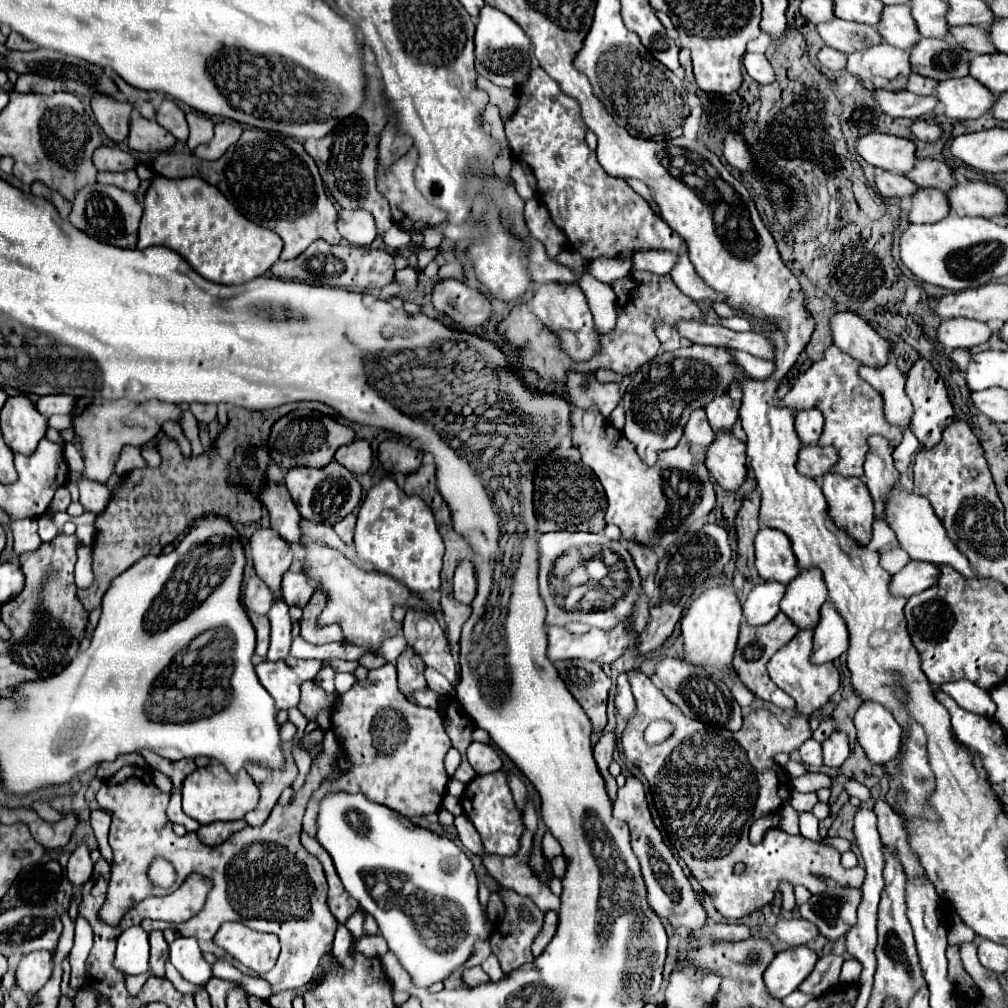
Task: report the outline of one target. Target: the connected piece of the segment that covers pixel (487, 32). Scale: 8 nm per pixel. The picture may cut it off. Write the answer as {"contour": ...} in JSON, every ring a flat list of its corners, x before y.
{"contour":[[484,6,478,18,474,44,476,44,476,72,480,76,504,88,520,88,522,82,526,82,530,70,530,40,524,34,524,30,518,24,514,24,510,16,506,16,496,8]]}

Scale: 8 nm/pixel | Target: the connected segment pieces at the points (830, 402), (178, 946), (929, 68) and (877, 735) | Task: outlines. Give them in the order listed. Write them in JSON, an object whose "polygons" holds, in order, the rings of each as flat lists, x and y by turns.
{"polygons":[[[828,348,820,360,816,360,804,374,796,378,796,384,780,400,782,406,792,408,794,412,804,408,818,408,824,414,824,430,820,436,820,446,834,446,838,450,838,464,834,472,840,476,862,476,862,464,868,452,868,436,880,434,890,440,896,448,902,442,902,430,884,418,884,400,868,382,858,374,862,366,860,360,842,354,838,348]],[[176,938,170,944,170,962,192,984,206,984,212,978,210,964,202,958,198,942,194,938]],[[922,38,910,50,910,68,914,74,938,82,962,78,968,74,968,52,950,40]],[[862,702,854,716,858,742,874,764,884,766,900,750,902,728,892,712,878,702]]]}

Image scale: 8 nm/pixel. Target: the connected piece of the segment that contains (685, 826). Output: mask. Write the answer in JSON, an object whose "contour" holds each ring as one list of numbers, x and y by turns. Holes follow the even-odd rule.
{"contour":[[638,668,626,672,632,694,636,698,638,714,628,722,624,734,622,734,622,748,624,756,630,764,634,764,644,778,650,784,650,792,654,798,654,808,660,814,662,826,672,840,670,844,678,852,680,860,688,866,690,874,702,884,704,892,712,896,712,902,716,910,730,920,738,920,746,914,752,914,754,910,766,906,772,902,780,880,788,880,792,885,803,885,812,895,819,895,826,890,824,878,832,878,842,886,862,886,864,882,864,870,862,868,842,868,840,854,824,844,806,840,802,836,790,836,778,828,772,828,764,834,764,840,760,844,750,844,748,830,750,824,770,812,776,812,788,798,790,798,790,778,786,776,784,782,784,770,772,760,774,754,786,752,790,754,796,750,802,742,812,738,812,730,808,726,806,718,792,718,792,724,784,728,770,712,756,710,744,718,744,724,738,732,730,732,726,728,708,728,706,724,698,720,686,718,670,700,662,696,662,692,656,688,656,684,644,676],[654,720,670,720,674,724,674,732,660,744,652,746,644,740,644,730],[742,862,744,870,738,874,730,870,734,864]]}

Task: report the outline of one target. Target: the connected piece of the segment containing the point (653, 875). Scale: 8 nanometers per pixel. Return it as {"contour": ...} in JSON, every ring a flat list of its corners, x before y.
{"contour":[[628,778,626,784,618,790,618,800,614,804,614,818,624,820,630,828,632,848,640,860,650,910,654,910,654,914,658,914,660,918,666,918,676,930,682,930,682,928,684,930,696,930,696,928,706,926,708,914,702,908,702,904,698,902,698,894,690,888,690,882,688,882,686,874,682,872,682,868,678,866,676,856,664,844,662,834,654,826,650,810,648,810,648,802,646,802,644,786,638,778]]}

